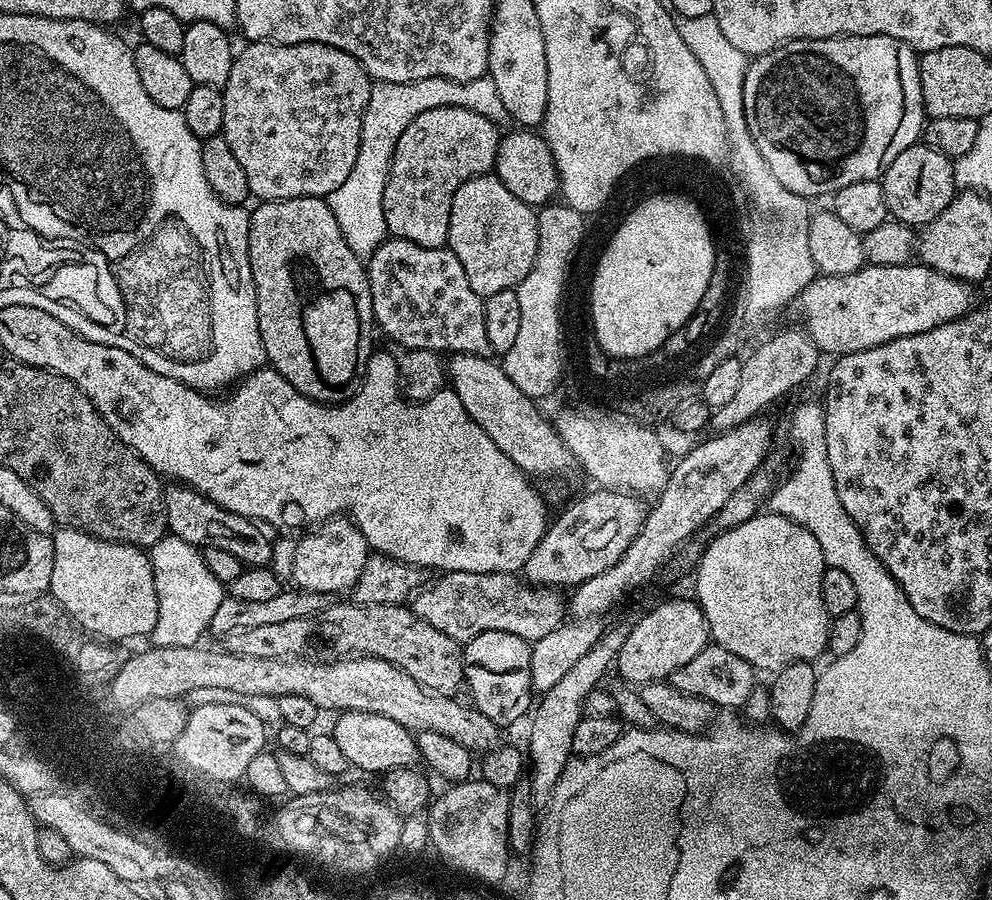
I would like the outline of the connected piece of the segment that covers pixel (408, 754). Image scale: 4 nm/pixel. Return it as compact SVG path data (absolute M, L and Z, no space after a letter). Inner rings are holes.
M342 712L336 717L336 725L330 733L334 742L346 754L353 769L383 774L395 768L410 768L421 763L416 737L412 732L391 718L369 712Z

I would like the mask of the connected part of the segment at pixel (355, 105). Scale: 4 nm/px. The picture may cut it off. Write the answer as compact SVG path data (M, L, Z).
M265 40L259 42L248 42L243 45L245 48L235 53L232 65L230 66L230 78L226 78L222 89L224 94L224 110L222 122L224 123L223 136L226 142L230 142L230 150L234 150L234 158L242 166L246 174L248 191L257 201L285 200L286 198L298 198L299 196L328 197L354 170L354 158L358 158L358 146L362 134L362 118L366 106L370 102L370 90L373 81L370 79L367 70L346 50L338 50L334 46L325 44L271 44Z

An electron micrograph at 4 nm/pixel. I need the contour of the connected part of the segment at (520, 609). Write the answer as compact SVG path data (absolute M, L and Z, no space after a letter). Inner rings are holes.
M446 572L433 584L425 583L411 597L413 614L430 622L434 630L467 642L486 630L506 630L518 638L535 642L546 638L566 620L566 600L552 586L533 586L514 572Z

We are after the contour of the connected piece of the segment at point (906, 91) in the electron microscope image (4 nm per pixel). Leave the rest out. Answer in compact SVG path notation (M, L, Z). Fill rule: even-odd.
M835 36L780 44L749 63L744 102L750 109L752 137L770 170L786 190L808 198L819 192L834 194L850 182L880 180L894 158L921 139L926 123L917 53L889 36Z

